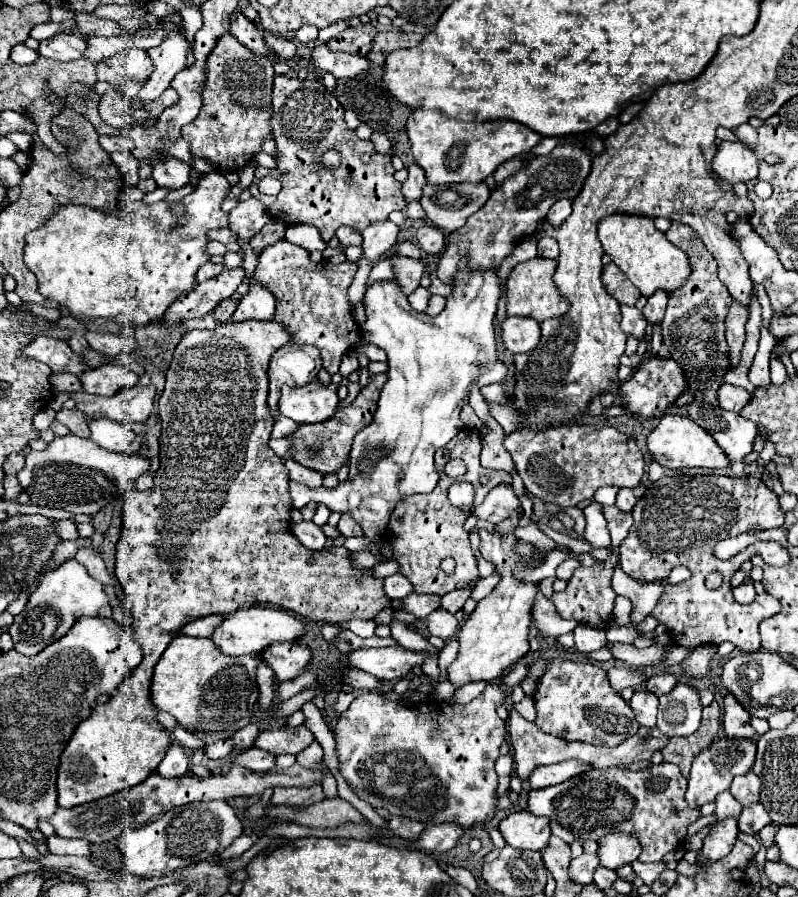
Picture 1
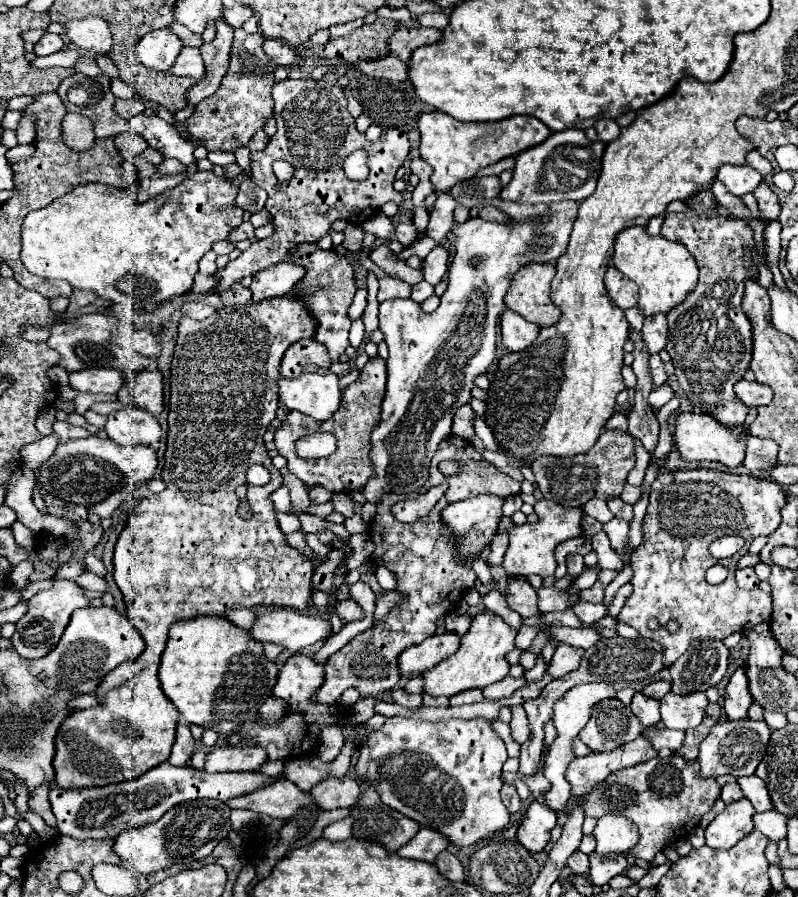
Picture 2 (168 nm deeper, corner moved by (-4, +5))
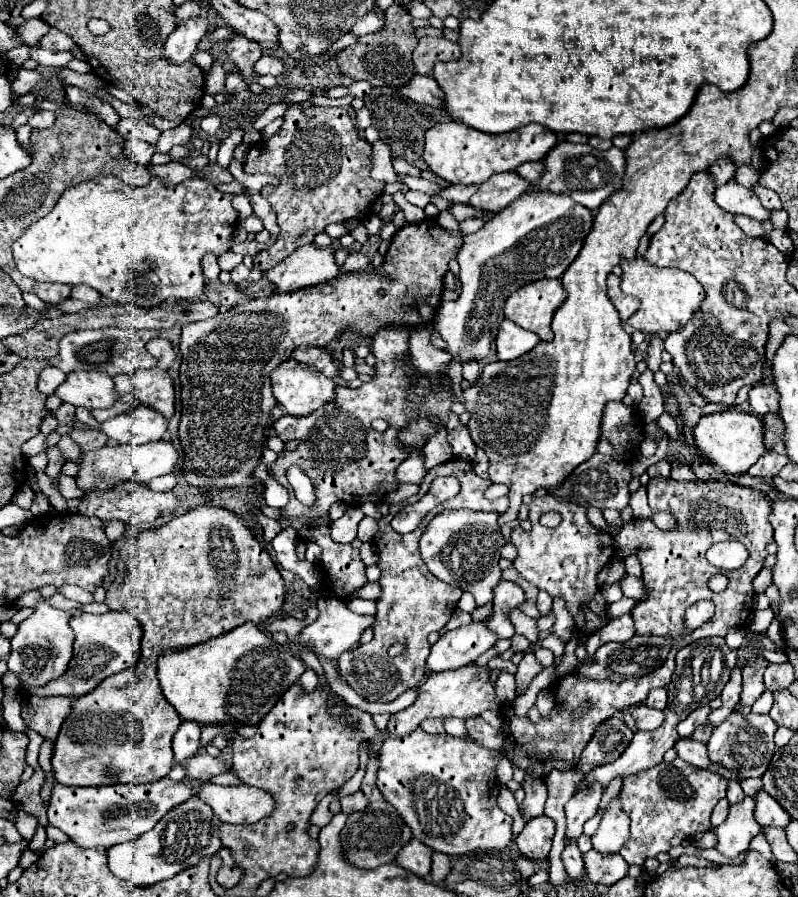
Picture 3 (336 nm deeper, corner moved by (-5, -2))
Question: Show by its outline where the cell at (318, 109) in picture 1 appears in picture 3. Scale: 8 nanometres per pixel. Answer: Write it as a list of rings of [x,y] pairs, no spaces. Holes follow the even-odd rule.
[[[293,105],[289,113],[285,113],[283,127],[263,143],[261,151],[247,151],[243,171],[267,171],[281,179],[279,187],[265,187],[261,195],[269,201],[273,211],[277,213],[277,223],[281,227],[281,235],[275,245],[255,255],[253,265],[261,271],[269,271],[283,259],[287,259],[295,249],[313,241],[317,233],[321,233],[329,223],[343,223],[347,219],[365,219],[371,213],[371,203],[383,193],[383,183],[373,181],[369,177],[371,169],[371,145],[359,137],[359,131],[353,125],[347,109],[343,107],[309,107],[301,109]]]

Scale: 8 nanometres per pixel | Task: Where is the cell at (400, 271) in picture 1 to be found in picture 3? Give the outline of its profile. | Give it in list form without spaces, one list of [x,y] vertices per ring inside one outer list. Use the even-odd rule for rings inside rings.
[[[351,253],[345,263],[339,267],[341,273],[353,273],[353,271],[365,271],[371,265],[371,259],[363,253]]]

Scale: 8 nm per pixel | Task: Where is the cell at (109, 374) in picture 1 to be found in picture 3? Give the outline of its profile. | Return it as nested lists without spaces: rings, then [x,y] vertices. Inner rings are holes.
[[[71,371],[67,379],[55,389],[55,395],[69,405],[93,409],[107,409],[117,401],[113,379],[103,371]]]

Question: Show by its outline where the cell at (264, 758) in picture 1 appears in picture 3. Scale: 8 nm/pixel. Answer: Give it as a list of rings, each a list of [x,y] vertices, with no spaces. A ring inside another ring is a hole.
[[[197,753],[197,755],[189,757],[189,759],[185,759],[185,763],[181,763],[181,765],[185,767],[185,771],[187,771],[185,777],[189,781],[193,781],[193,779],[209,781],[213,775],[229,771],[217,757],[211,757],[207,753]]]

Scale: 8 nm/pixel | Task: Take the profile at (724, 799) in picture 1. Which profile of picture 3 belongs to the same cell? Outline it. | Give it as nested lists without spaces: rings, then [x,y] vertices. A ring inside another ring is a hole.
[[[729,781],[729,787],[727,787],[727,801],[729,803],[739,803],[741,799],[745,797],[741,785],[737,781]]]

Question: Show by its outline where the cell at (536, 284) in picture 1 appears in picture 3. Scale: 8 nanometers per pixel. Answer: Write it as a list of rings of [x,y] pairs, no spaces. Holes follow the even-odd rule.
[[[541,279],[511,293],[505,301],[503,315],[523,329],[535,331],[541,341],[551,341],[551,319],[565,299],[561,279]]]

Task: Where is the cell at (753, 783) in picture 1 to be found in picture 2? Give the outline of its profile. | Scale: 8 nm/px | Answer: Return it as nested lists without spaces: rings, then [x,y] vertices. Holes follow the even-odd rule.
[[[756,774],[738,778],[738,784],[740,784],[744,796],[752,802],[752,806],[754,806],[756,812],[766,812],[766,810],[772,810],[772,808],[774,808],[772,802],[770,802],[766,784],[764,784]]]

